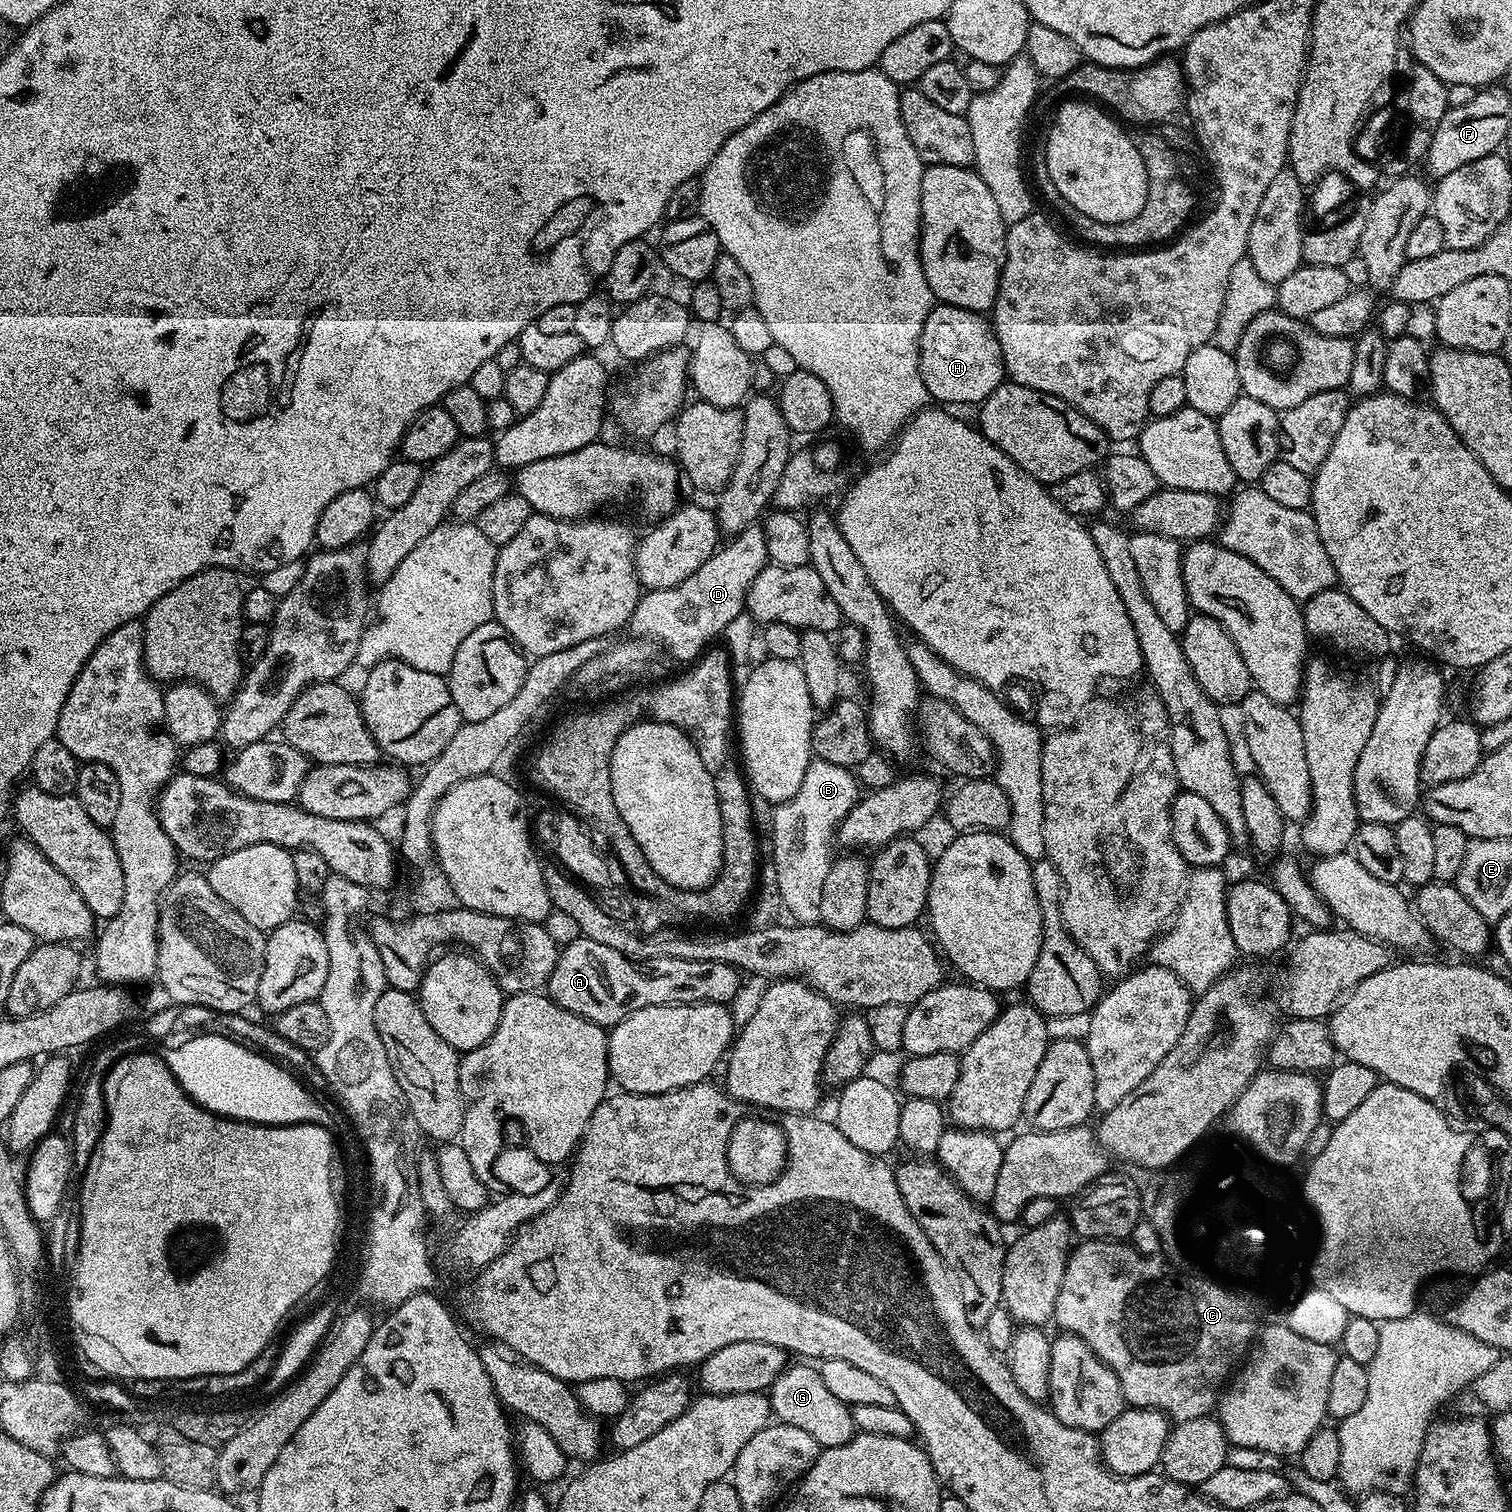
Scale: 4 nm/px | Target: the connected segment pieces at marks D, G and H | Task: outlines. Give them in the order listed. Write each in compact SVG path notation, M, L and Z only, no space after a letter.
M754 523L746 530L742 530L738 535L731 537L727 543L713 552L709 560L702 562L702 566L698 566L698 570L694 570L694 574L690 574L686 582L678 582L678 586L670 586L662 590L645 591L641 595L634 614L628 619L627 631L632 631L629 633L641 640L655 642L657 645L660 643L674 659L688 660L687 662L695 661L712 644L710 642L715 636L723 637L726 626L730 626L730 622L734 622L734 618L738 618L745 611L748 587L769 563L766 538L763 527L759 523Z
M796 1363L785 1368L783 1374L773 1380L771 1388L767 1389L766 1395L772 1403L773 1417L779 1423L806 1430L820 1444L821 1449L850 1442L858 1432L856 1423L852 1421L851 1407L834 1398L834 1394L830 1394L826 1382L822 1382L819 1371L811 1363Z
M952 304L935 305L923 323L919 366L929 397L944 406L983 403L1006 376L1001 344L991 321Z

